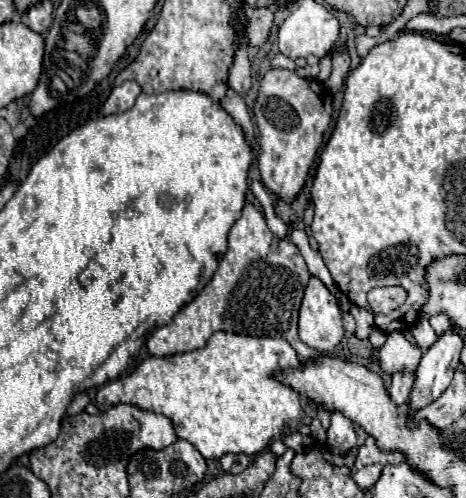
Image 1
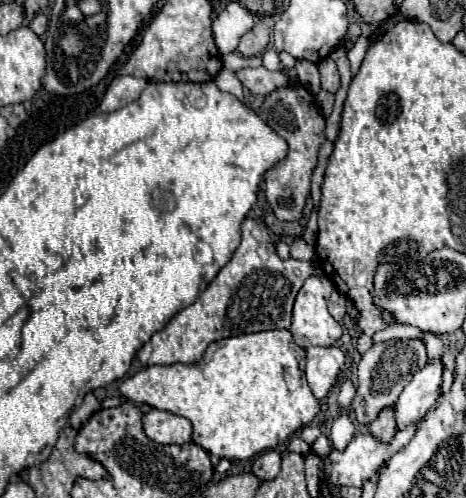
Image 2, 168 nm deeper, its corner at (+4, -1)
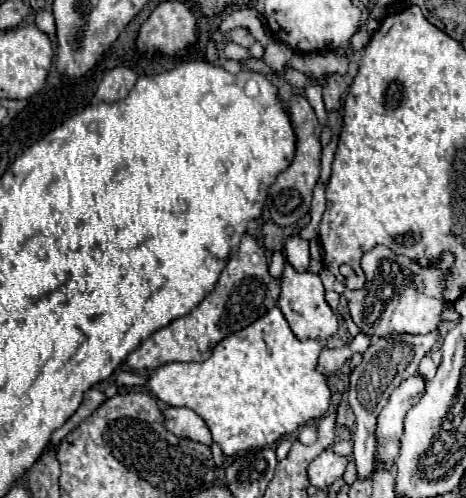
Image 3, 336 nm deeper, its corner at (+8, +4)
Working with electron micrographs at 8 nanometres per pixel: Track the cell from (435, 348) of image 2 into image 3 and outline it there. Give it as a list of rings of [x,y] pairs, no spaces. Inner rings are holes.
[[[426,355],[426,357],[420,361],[420,367],[418,367],[418,375],[420,375],[422,379],[426,379],[426,381],[430,381],[430,379],[432,379],[432,375],[436,375],[436,365],[432,363],[430,355]]]

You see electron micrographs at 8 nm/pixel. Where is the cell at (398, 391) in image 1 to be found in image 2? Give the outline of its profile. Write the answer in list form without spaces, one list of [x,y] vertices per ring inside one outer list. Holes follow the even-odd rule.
[[[394,406],[382,408],[380,414],[376,416],[376,420],[370,426],[370,432],[380,438],[380,440],[390,440],[392,432],[396,430],[396,420],[394,420]]]

